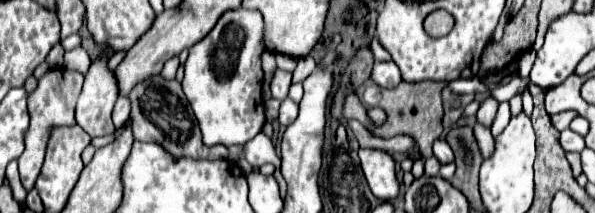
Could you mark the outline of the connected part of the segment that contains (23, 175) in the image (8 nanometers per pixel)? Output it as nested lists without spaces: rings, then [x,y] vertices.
[[[50,69],[48,73],[38,79],[38,87],[28,95],[28,113],[30,113],[30,125],[24,133],[24,153],[18,157],[20,163],[20,181],[26,191],[30,191],[40,175],[42,163],[44,163],[44,151],[50,137],[50,127],[58,125],[74,125],[74,107],[78,101],[82,89],[82,73],[72,69]]]

